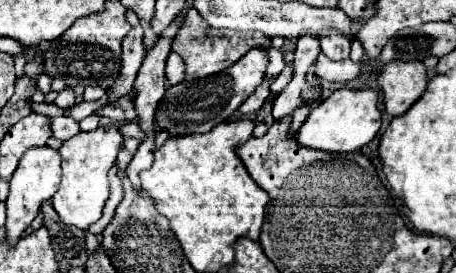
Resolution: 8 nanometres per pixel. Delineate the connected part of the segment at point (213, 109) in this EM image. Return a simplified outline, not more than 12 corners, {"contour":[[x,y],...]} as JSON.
{"contour":[[267,50],[171,86],[155,112],[169,136],[209,132],[263,82]]}

